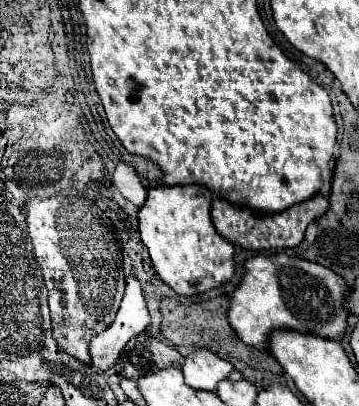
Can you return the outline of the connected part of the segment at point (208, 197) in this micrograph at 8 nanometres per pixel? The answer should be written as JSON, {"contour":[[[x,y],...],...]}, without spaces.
{"contour":[[[161,185],[149,189],[145,205],[139,209],[139,233],[149,251],[153,267],[163,283],[175,293],[193,297],[211,291],[235,275],[235,249],[211,223],[213,195],[201,185]]]}

